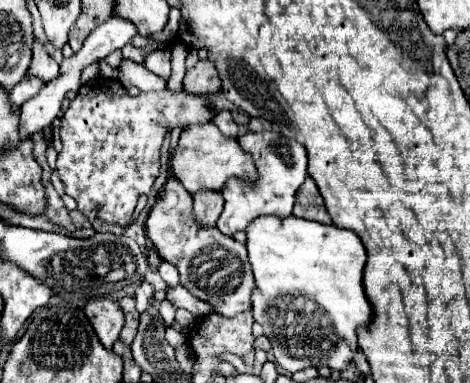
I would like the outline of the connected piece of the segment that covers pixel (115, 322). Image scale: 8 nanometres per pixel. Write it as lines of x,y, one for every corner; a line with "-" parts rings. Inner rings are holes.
96,298
84,306
84,314
90,320
90,324
92,324
94,332
98,334
100,342
104,344
104,348
112,350
112,344
116,342
116,338
120,336
120,330
124,326
124,316
122,316
120,304
110,298

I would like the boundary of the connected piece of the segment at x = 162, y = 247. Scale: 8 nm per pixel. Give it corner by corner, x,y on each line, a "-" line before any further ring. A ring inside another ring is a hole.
168,178
168,182
164,184
164,190
160,192
154,208
148,214
146,236
156,246
158,256
164,262
170,262
170,264
174,264
178,268
180,284
192,296
208,302
216,314
220,314
220,316
236,316
236,314
246,312
246,310
252,308
250,306
250,294
254,290
254,276
252,276
252,268
250,268
250,262
248,262
246,246
236,242
232,236
224,236
218,228
204,228
202,224
196,224
196,218
192,214
192,194
180,184
180,180

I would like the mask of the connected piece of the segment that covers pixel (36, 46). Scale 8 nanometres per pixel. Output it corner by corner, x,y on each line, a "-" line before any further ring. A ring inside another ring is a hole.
34,38
34,44
32,44
32,62
28,66
26,76
40,78
44,84
48,84
54,76
58,76
56,60
44,50
44,46
36,38

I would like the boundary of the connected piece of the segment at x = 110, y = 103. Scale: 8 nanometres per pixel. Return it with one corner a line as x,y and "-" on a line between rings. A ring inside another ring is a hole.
104,76
94,78
88,84
82,84
76,98
70,102
62,116
60,138
62,152
58,154
56,170
58,178
64,184
64,192
72,196
78,204
80,212
90,212
98,208
98,218
108,224
128,226
134,206
140,194
148,194
156,176
160,174
160,146
166,132
172,128
184,128
190,124
206,124
216,116
216,108
212,106
208,96
194,96
186,92
140,92
138,96
130,96
126,88
118,80
110,80

